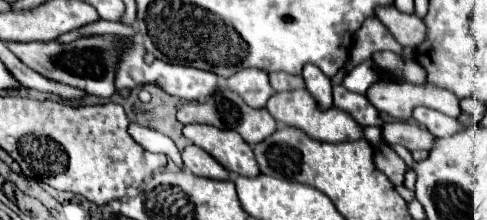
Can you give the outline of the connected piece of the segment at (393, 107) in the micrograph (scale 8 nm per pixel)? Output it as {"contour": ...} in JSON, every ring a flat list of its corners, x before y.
{"contour":[[384,78,372,84,366,92,366,98,380,110,390,114,396,120,408,120,412,116,412,108,428,106,450,118,458,118,460,100,452,96,452,92,444,92,440,88,416,86,416,84,392,84,392,80]]}

